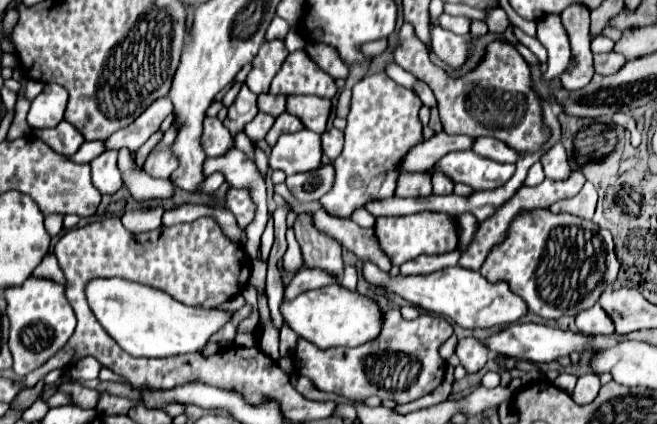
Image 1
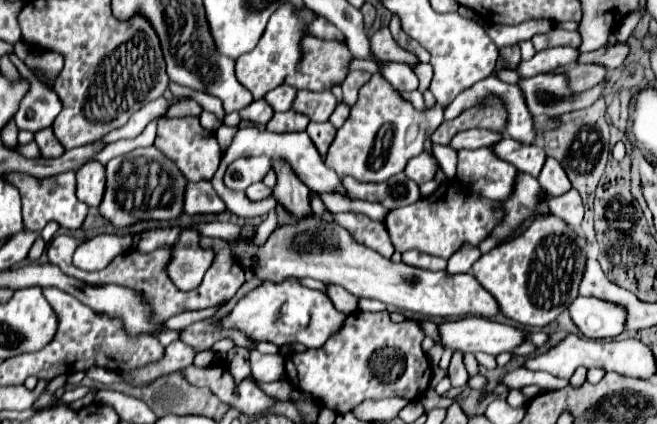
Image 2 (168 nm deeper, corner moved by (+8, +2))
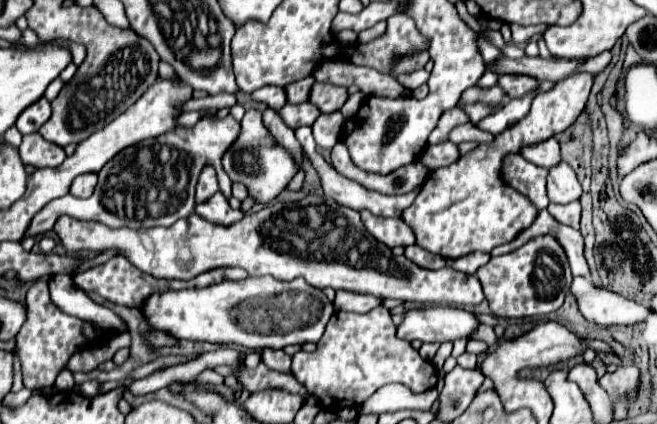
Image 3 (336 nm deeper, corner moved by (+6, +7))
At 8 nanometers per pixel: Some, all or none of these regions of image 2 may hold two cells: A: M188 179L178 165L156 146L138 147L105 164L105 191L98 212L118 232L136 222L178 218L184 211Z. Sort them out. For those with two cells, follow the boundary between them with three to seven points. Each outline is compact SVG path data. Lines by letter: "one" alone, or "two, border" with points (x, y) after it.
A: one

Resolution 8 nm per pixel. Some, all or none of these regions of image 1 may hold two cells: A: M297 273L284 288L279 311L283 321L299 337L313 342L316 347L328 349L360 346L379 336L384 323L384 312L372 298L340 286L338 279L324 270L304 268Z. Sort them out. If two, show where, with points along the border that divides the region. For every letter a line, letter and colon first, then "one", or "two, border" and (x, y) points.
A: two, border (337, 282), (308, 289), (296, 297), (283, 301)

